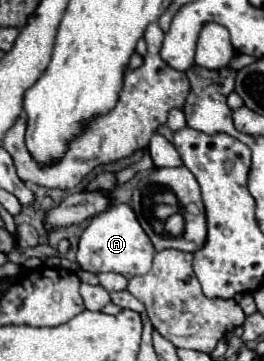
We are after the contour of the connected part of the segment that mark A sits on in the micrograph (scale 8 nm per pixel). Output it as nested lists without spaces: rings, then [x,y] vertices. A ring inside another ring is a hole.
[[[117,204],[91,218],[89,226],[83,230],[79,240],[77,264],[93,274],[117,272],[123,274],[125,278],[133,278],[151,270],[153,256],[155,248],[151,246],[147,234],[143,234],[143,228],[139,226],[133,210],[127,204]]]

